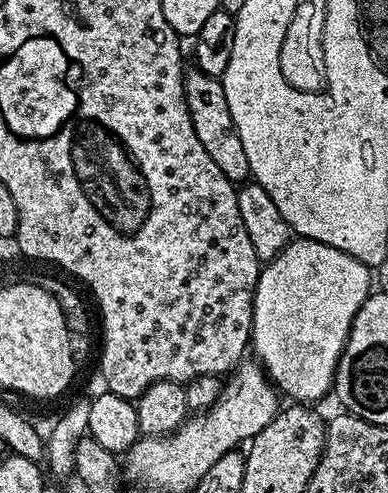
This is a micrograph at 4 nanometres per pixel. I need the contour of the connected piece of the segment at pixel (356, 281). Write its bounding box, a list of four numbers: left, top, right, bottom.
[250,238,372,402]

